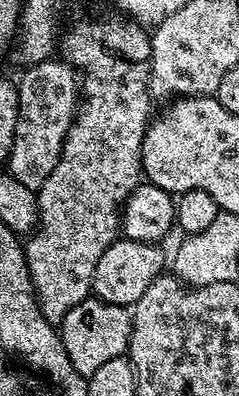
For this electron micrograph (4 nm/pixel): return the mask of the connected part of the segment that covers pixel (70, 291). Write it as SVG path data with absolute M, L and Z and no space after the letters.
M128 17L119 18L76 23L58 39L58 51L63 62L75 67L82 76L82 98L72 120L72 127L64 139L58 165L54 165L54 169L45 177L36 196L36 229L23 244L40 312L53 325L59 324L74 305L89 298L95 266L107 247L118 239L122 227L122 204L142 179L140 145L150 119L148 110L152 107L148 100L152 40L149 32L140 24L132 22Z

